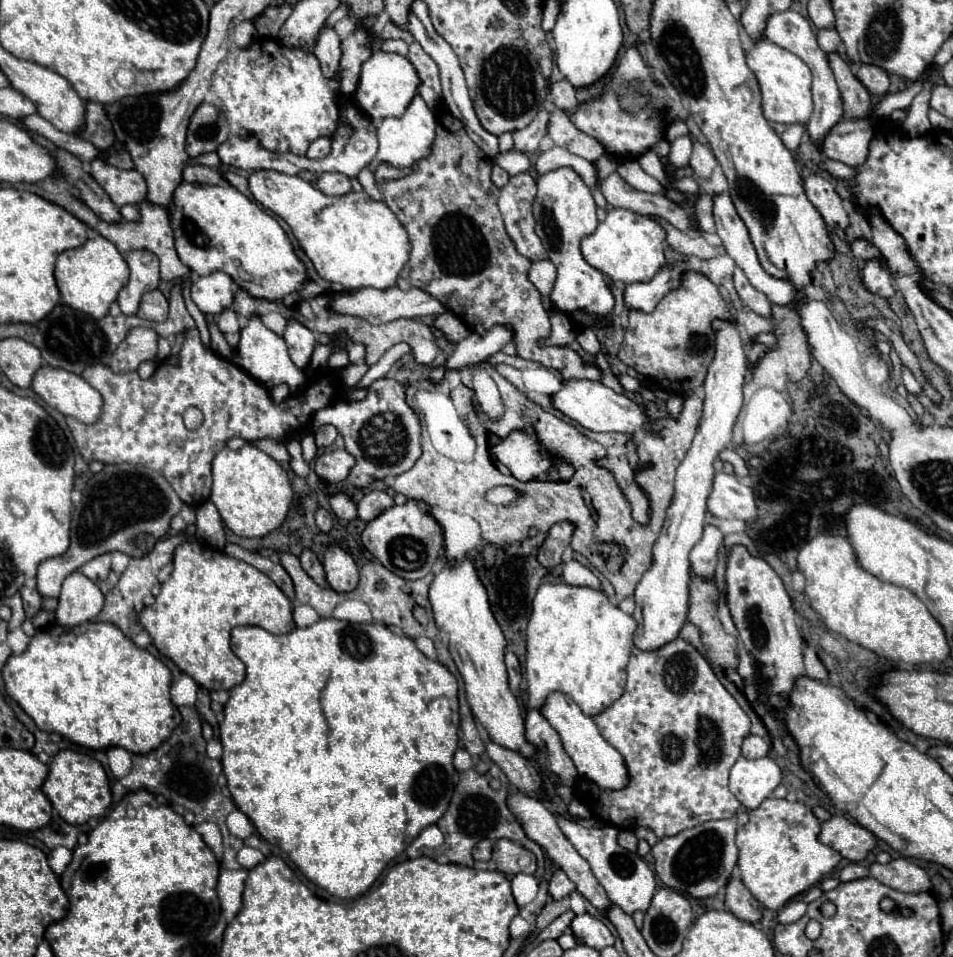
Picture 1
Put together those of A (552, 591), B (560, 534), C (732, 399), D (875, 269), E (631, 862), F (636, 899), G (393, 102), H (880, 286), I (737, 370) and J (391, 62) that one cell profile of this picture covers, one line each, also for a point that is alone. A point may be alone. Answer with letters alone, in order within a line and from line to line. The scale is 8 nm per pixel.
A
B
C I
D H
E F
G J

